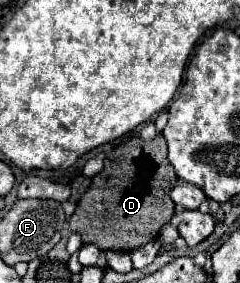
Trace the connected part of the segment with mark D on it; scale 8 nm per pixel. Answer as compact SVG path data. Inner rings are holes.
M157 135L153 141L141 141L139 137L131 137L107 155L103 171L93 177L89 189L77 201L75 213L69 219L69 231L81 235L83 243L93 243L101 251L133 251L145 243L151 243L157 239L161 227L167 225L173 217L175 203L171 201L169 193L175 183L177 175L173 165L167 161L167 143L163 141L163 137Z

